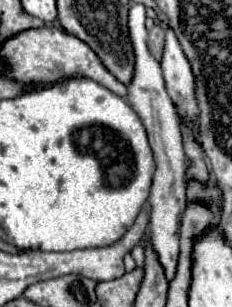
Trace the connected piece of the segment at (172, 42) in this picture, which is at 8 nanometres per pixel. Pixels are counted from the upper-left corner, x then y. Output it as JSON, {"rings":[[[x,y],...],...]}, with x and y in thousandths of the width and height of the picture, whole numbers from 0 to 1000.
{"rings":[[[737,91],[711,98],[711,163],[703,163],[694,221],[711,248],[711,280],[746,339],[806,339],[806,365],[823,365],[823,378],[841,378],[849,391],[849,339],[841,339],[841,300],[832,300],[841,254],[832,254],[815,195],[797,189],[780,143],[754,104],[737,104]]]}

